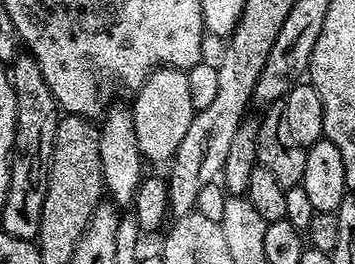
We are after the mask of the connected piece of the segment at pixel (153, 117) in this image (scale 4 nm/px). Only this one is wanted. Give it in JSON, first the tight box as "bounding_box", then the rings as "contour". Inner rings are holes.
{"bounding_box":[132,66,196,163],"contour":[[[159,66],[157,70],[151,72],[146,83],[133,95],[132,113],[136,124],[136,140],[140,144],[140,152],[147,163],[162,162],[169,163],[174,157],[176,148],[180,148],[180,140],[188,133],[188,124],[192,124],[196,113],[192,104],[191,91],[188,88],[187,71],[177,70],[171,66]]]}

